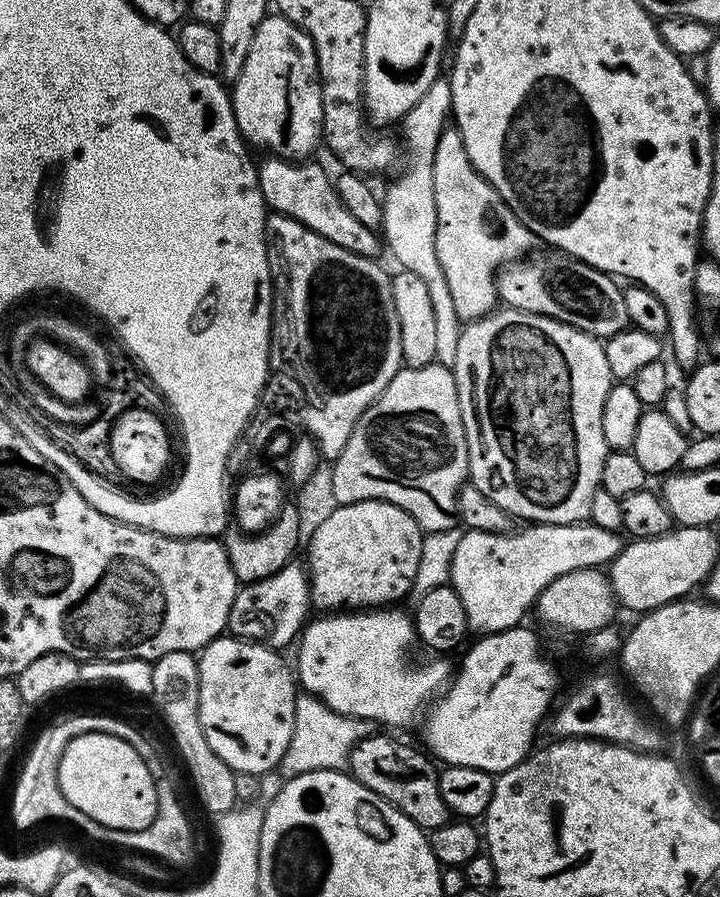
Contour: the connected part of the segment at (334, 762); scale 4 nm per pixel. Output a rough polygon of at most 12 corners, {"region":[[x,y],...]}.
{"region":[[296,697],[285,779],[343,769],[369,721]]}

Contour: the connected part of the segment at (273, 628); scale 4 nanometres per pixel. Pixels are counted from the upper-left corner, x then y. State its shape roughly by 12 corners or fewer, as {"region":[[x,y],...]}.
{"region":[[303,563],[237,587],[227,631],[284,650],[309,619]]}

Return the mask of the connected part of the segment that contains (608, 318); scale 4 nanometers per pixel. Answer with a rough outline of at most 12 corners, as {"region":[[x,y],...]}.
{"region":[[556,250],[496,273],[506,308],[597,338],[629,327],[609,273]]}

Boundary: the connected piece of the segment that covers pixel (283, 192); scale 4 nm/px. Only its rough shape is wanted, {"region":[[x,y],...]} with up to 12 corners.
{"region":[[313,162],[259,165],[264,203],[359,256],[382,240]]}

